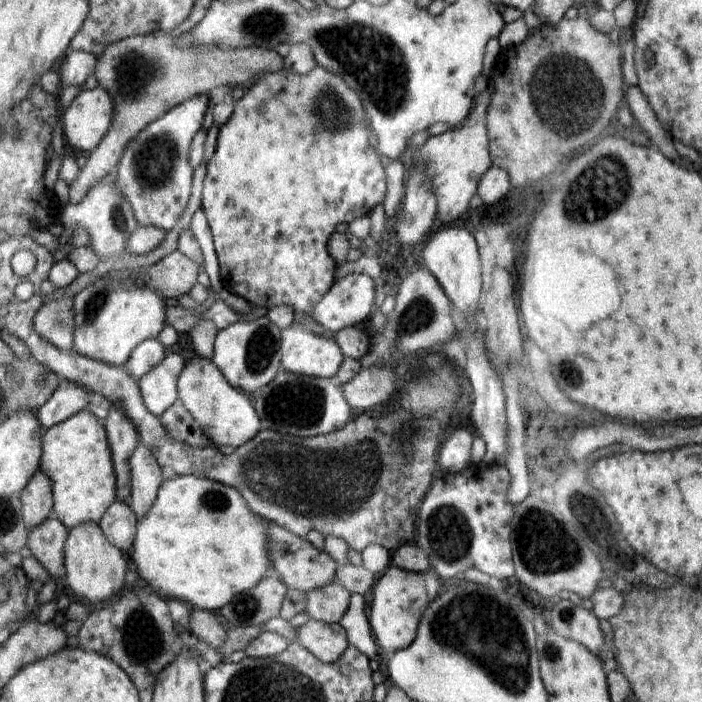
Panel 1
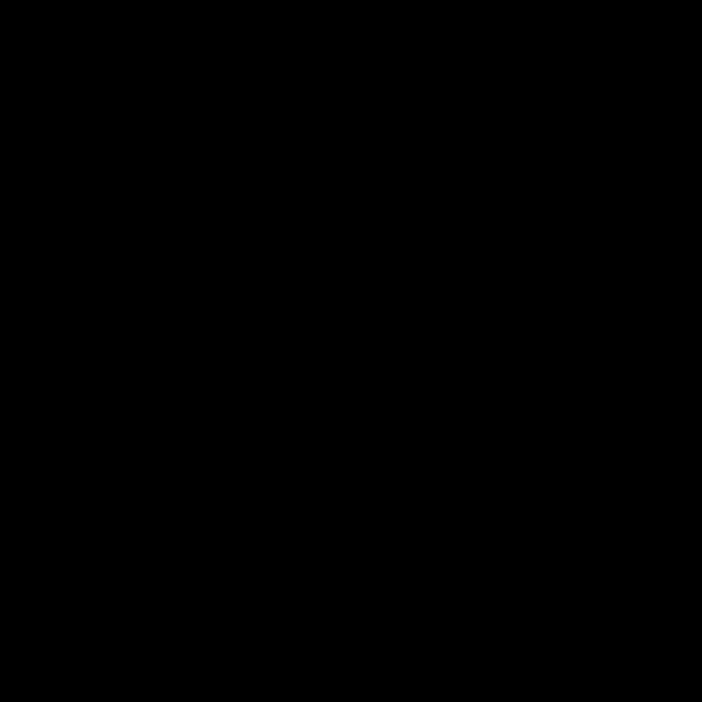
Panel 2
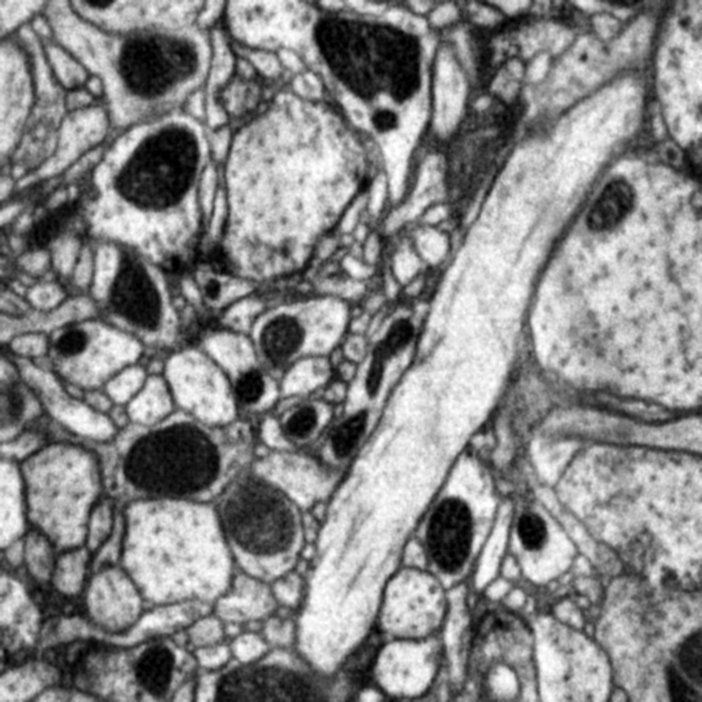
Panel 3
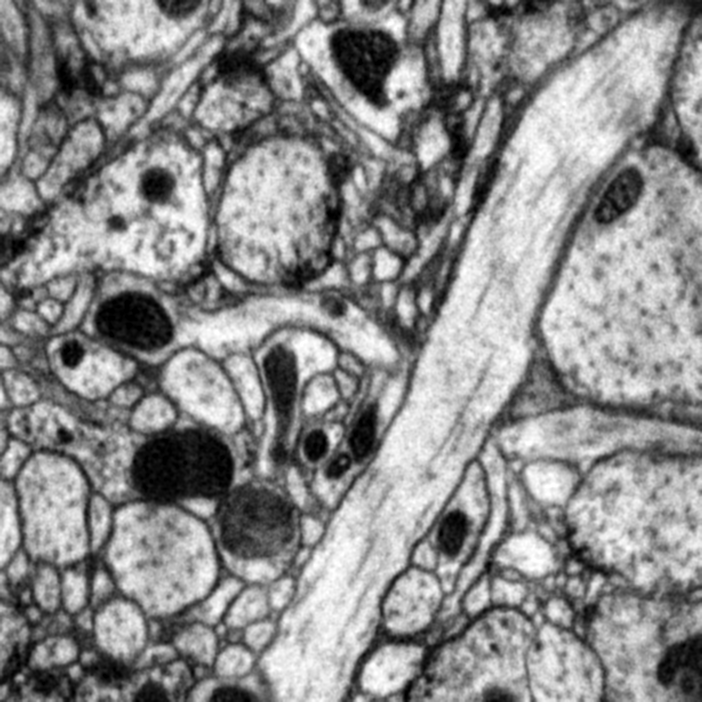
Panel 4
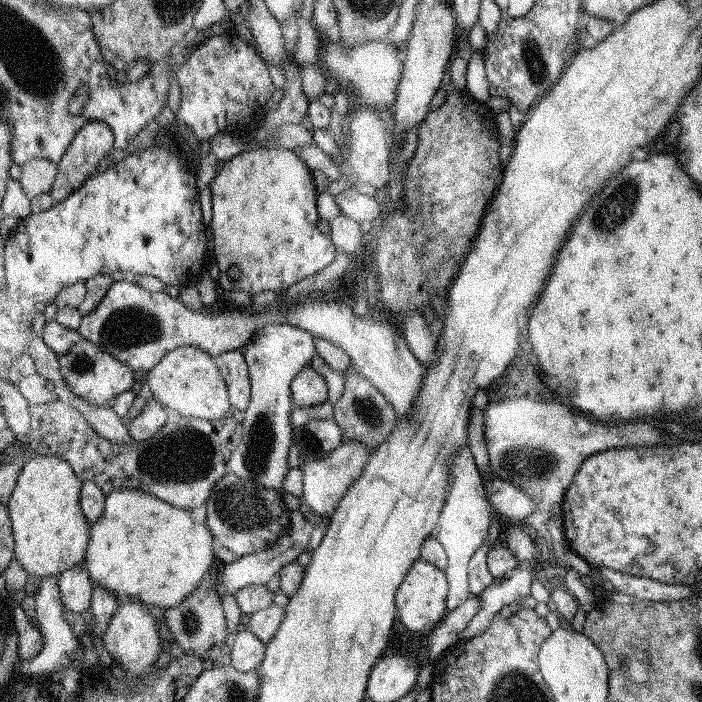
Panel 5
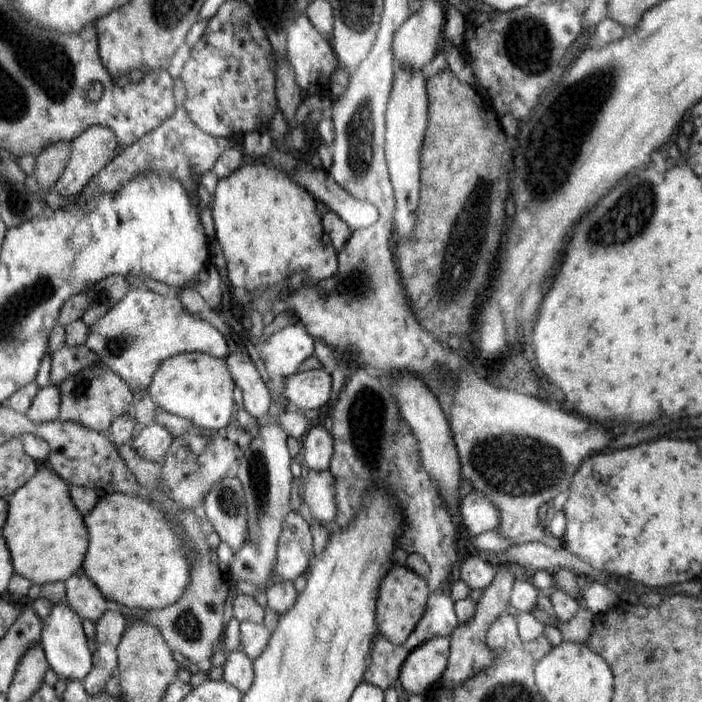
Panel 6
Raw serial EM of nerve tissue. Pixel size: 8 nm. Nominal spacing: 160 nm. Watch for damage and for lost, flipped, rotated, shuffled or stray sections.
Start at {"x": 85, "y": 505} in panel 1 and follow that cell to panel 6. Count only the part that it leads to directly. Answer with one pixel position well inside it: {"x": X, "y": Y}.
{"x": 44, "y": 531}

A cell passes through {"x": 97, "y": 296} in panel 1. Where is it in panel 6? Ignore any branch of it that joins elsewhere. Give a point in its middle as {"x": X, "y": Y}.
{"x": 96, "y": 397}

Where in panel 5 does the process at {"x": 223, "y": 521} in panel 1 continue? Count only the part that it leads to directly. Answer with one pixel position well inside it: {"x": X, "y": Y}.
{"x": 142, "y": 547}

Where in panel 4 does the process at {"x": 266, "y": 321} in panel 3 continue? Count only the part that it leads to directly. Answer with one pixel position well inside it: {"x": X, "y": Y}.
{"x": 293, "y": 357}

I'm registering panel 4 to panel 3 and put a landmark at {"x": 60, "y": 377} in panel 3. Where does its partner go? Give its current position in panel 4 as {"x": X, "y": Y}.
{"x": 61, "y": 376}

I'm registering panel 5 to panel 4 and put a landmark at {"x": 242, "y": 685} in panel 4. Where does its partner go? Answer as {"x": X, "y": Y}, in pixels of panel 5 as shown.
{"x": 256, "y": 670}

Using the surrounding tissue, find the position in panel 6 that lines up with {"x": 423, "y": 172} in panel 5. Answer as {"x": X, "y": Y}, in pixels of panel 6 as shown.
{"x": 420, "y": 180}

